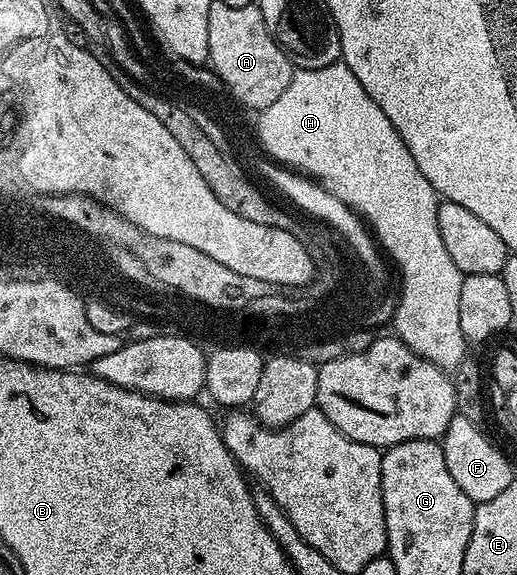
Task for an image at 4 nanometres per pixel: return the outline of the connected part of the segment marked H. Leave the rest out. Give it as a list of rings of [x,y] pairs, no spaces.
[[[343,63],[317,69],[296,69],[290,79],[290,87],[286,87],[286,91],[282,91],[282,95],[278,95],[278,99],[274,99],[274,103],[270,103],[270,107],[259,111],[256,135],[263,152],[272,161],[285,167],[291,167],[293,170],[323,183],[333,193],[343,198],[367,222],[375,240],[388,253],[395,268],[396,265],[400,268],[400,301],[398,297],[394,305],[394,312],[390,317],[391,328],[396,328],[393,329],[395,336],[410,346],[418,356],[434,363],[439,369],[455,370],[470,349],[469,342],[465,341],[462,335],[462,323],[458,323],[458,299],[462,299],[462,283],[465,274],[460,273],[458,267],[454,267],[454,259],[450,259],[446,246],[442,244],[442,235],[438,235],[438,194],[434,191],[434,187],[430,187],[430,179],[426,179],[426,175],[422,175],[422,171],[418,171],[418,163],[414,163],[414,155],[410,155],[406,143],[402,143],[402,135],[398,135],[398,131],[394,131],[394,123],[390,123],[390,119],[386,119],[382,107],[378,107],[378,103],[374,103],[374,99],[370,99],[370,95],[366,95],[366,87],[362,87],[362,83],[358,83],[358,79],[354,79],[354,71],[350,71],[350,67],[346,67]]]

